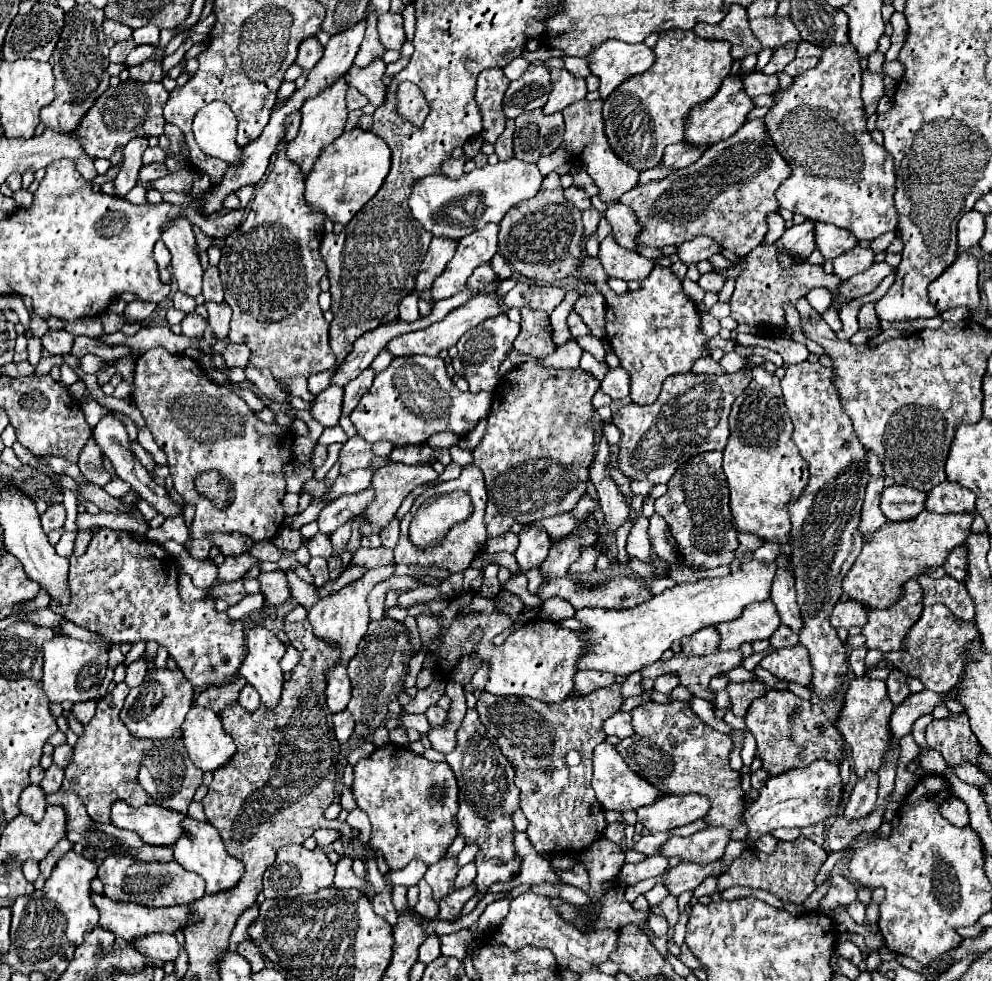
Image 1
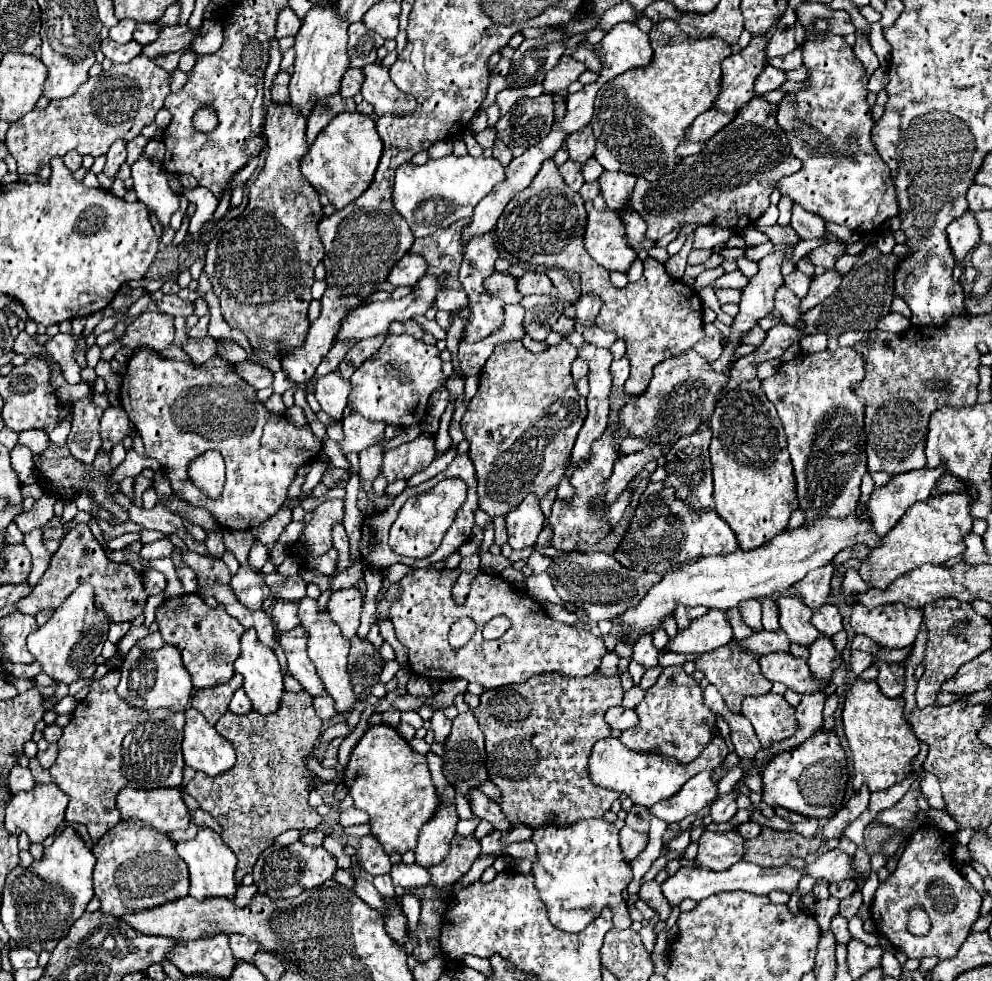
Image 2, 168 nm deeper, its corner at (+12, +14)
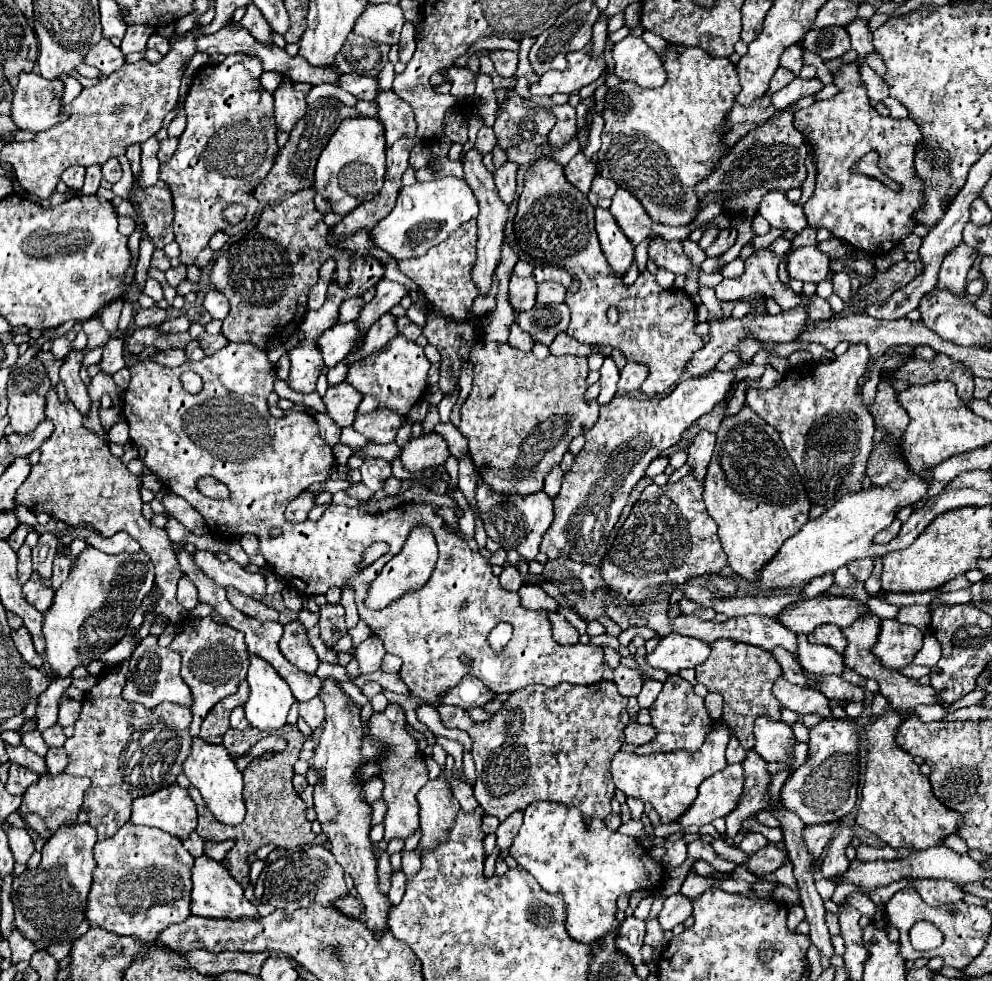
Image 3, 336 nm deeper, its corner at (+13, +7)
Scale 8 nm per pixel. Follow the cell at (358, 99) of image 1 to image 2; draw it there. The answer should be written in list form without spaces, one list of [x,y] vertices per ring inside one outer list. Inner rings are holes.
[[[349,68],[345,74],[343,74],[343,80],[341,80],[341,88],[339,88],[339,94],[343,98],[353,98],[355,94],[361,92],[361,84],[363,84],[363,70],[361,68]]]

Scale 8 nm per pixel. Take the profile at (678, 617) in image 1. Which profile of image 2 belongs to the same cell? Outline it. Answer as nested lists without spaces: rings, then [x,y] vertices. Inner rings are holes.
[[[867,508],[855,510],[845,518],[815,518],[811,520],[811,524],[807,522],[795,530],[777,534],[773,540],[769,540],[767,544],[751,552],[743,552],[741,548],[737,548],[731,556],[699,558],[699,562],[683,564],[683,568],[679,568],[677,572],[667,572],[663,580],[651,586],[651,592],[647,592],[647,596],[631,612],[627,612],[627,616],[623,616],[627,626],[613,620],[615,626],[611,634],[617,636],[637,628],[645,628],[647,632],[653,632],[655,628],[661,626],[661,618],[665,614],[671,614],[677,604],[727,610],[749,598],[759,600],[765,596],[773,596],[777,592],[785,592],[795,582],[805,578],[807,572],[831,564],[837,552],[855,544],[865,544],[869,548],[881,544],[881,536],[875,532],[873,524],[869,522]]]

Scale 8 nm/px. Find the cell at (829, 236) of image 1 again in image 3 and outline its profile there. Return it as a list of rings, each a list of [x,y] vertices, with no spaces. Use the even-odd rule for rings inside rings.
[[[770,191],[764,195],[758,213],[776,229],[790,229],[794,233],[800,233],[808,221],[800,205],[790,203],[782,191]]]

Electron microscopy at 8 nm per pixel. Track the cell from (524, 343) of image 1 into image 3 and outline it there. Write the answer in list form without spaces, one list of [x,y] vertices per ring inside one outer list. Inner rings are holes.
[[[552,303],[546,307],[534,305],[530,311],[522,311],[516,319],[518,327],[530,333],[530,337],[542,345],[550,345],[558,333],[566,331],[568,321],[570,311],[566,303]]]

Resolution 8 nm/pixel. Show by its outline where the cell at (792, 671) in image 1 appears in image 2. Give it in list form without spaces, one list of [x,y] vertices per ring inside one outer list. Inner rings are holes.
[[[783,652],[767,654],[759,662],[761,662],[761,672],[767,680],[783,682],[789,690],[797,694],[811,694],[821,690],[821,680],[817,684],[815,682],[817,678],[811,674],[809,666],[791,654],[783,654]]]

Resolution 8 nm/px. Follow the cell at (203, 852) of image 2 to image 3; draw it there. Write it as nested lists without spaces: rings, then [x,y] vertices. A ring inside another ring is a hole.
[[[206,855],[196,857],[194,867],[192,867],[192,913],[200,917],[228,917],[228,919],[238,919],[238,917],[256,917],[256,907],[244,897],[244,889],[240,883],[228,873],[228,869],[222,865],[222,861],[214,861]]]

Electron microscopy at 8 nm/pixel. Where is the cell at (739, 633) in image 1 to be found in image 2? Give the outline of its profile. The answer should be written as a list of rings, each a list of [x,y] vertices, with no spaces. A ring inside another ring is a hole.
[[[709,610],[705,616],[691,620],[687,628],[681,628],[675,638],[665,646],[669,652],[677,654],[705,654],[733,638],[731,624],[725,618],[723,610]]]

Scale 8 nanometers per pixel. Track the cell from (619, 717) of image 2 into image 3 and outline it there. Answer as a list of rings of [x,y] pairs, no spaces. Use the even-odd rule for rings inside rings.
[[[628,723],[624,731],[624,739],[632,745],[642,745],[648,743],[654,737],[654,727],[652,725],[642,725],[642,723]]]

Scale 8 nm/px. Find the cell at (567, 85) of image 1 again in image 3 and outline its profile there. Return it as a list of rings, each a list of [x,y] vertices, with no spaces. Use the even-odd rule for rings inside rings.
[[[586,45],[582,51],[574,51],[568,57],[568,69],[566,71],[548,71],[540,77],[536,85],[530,85],[532,95],[546,95],[552,97],[554,93],[576,93],[582,87],[594,83],[600,73],[606,69],[604,59],[590,59],[588,57],[590,45]]]

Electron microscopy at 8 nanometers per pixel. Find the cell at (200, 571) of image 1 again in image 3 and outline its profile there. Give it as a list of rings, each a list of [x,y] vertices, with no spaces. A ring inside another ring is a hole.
[[[186,577],[178,581],[178,603],[188,611],[192,611],[198,605],[198,591],[194,583],[190,583],[190,579]]]

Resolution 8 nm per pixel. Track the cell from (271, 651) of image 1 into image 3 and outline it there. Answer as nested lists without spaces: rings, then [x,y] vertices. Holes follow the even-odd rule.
[[[250,655],[246,681],[250,685],[250,697],[244,703],[248,723],[260,731],[284,727],[286,715],[294,703],[288,683],[258,655]]]

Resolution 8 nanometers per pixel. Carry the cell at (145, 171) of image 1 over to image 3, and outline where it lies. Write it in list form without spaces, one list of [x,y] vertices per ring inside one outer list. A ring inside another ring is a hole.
[[[168,137],[168,139],[164,139],[164,141],[160,143],[160,151],[158,151],[160,163],[166,163],[166,161],[172,157],[176,145],[178,145],[178,139],[174,139],[174,137]]]

